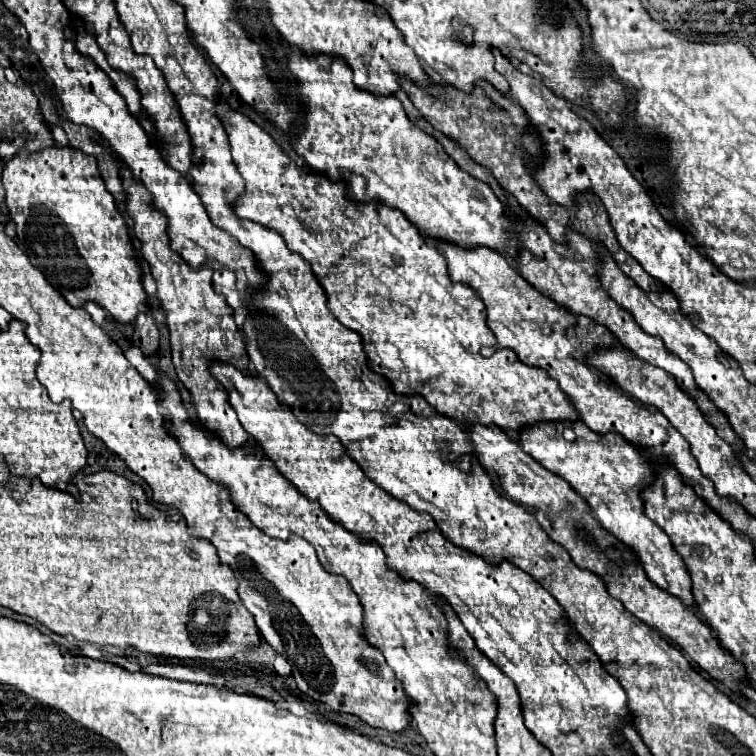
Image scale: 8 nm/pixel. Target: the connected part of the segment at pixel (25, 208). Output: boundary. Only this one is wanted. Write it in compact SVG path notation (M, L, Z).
M71 146L15 154L3 164L1 180L11 220L17 226L15 242L71 306L93 300L119 322L133 322L139 312L147 310L129 226L105 188L95 156Z

